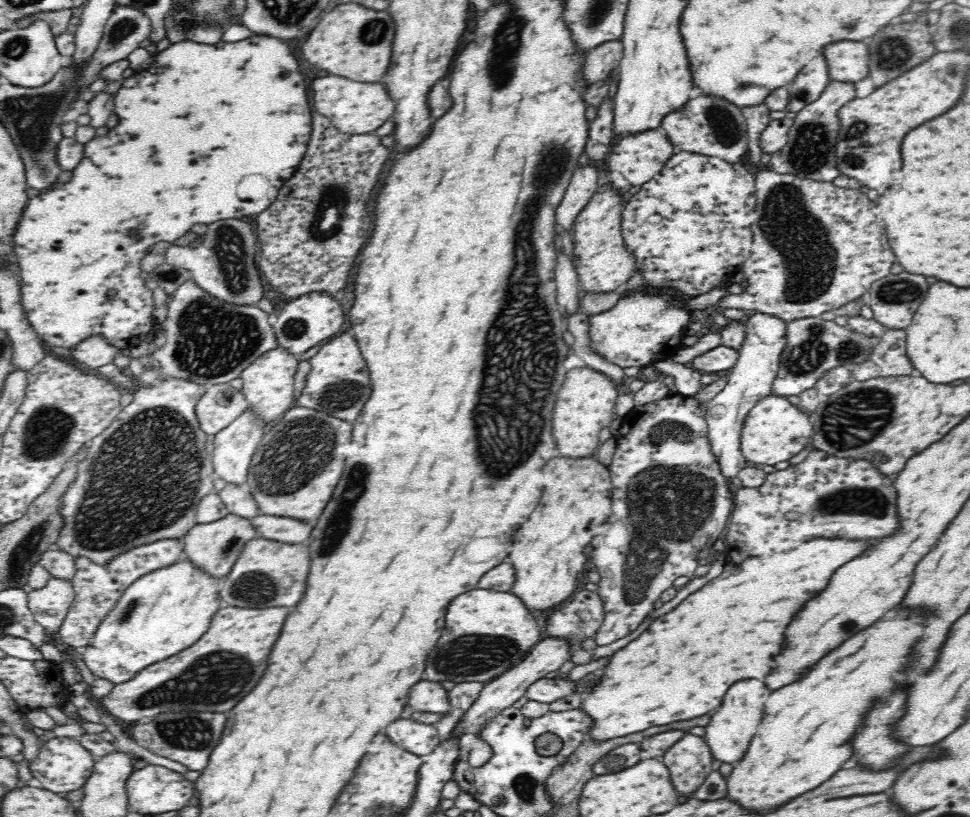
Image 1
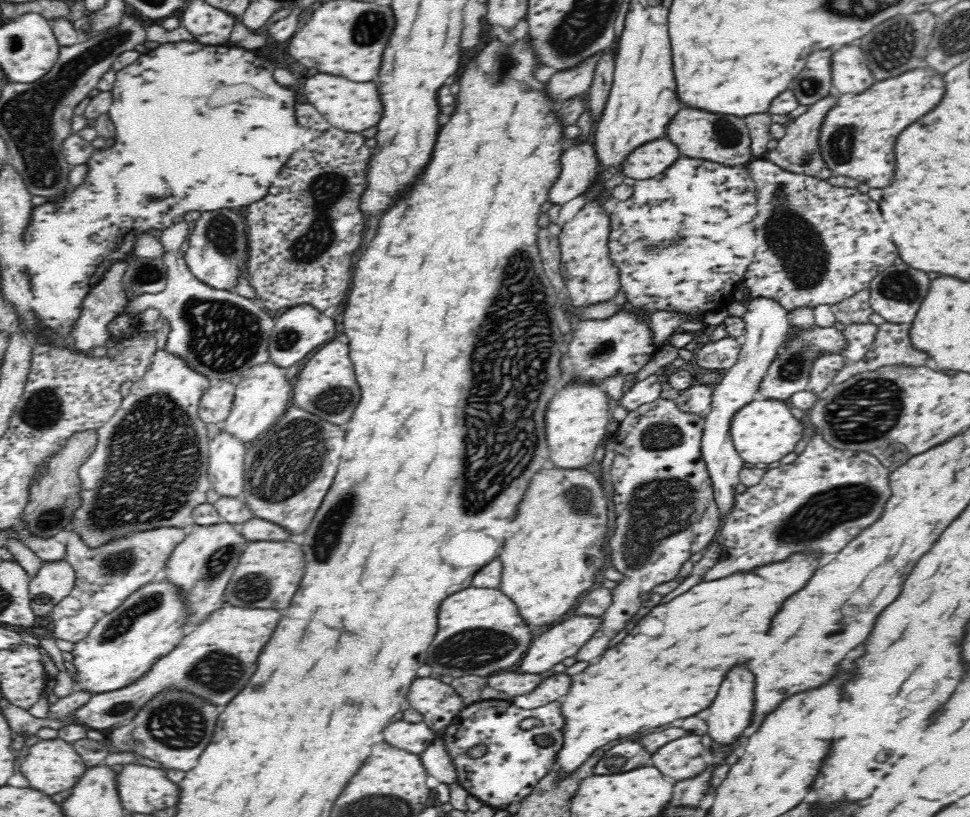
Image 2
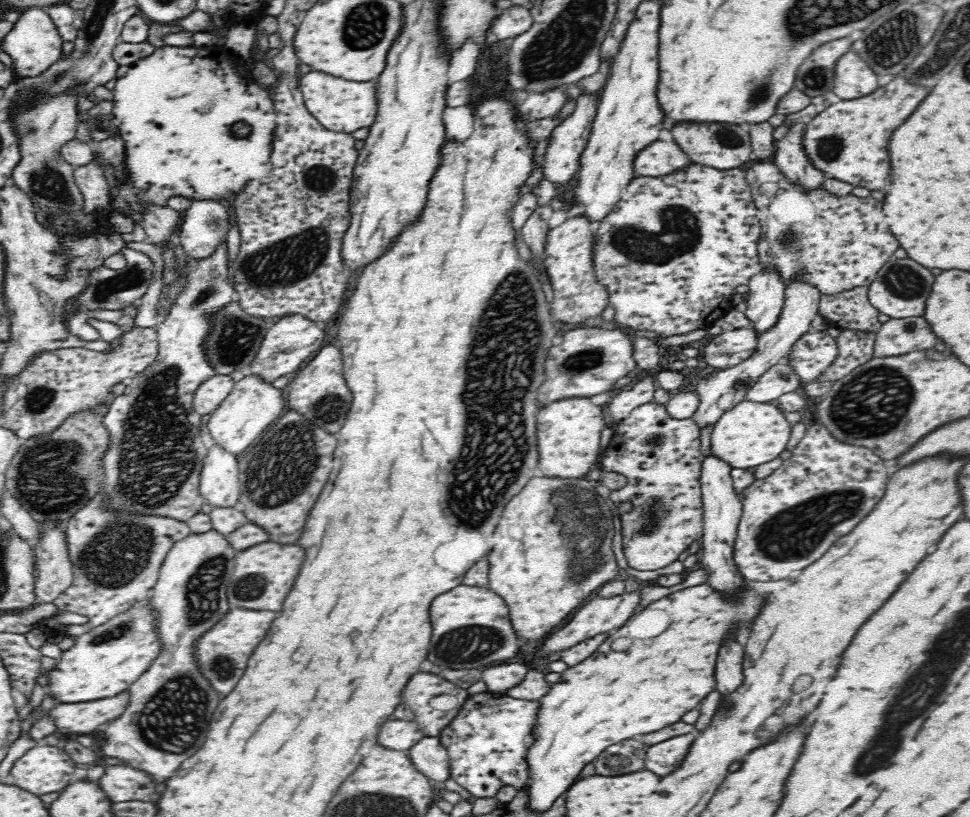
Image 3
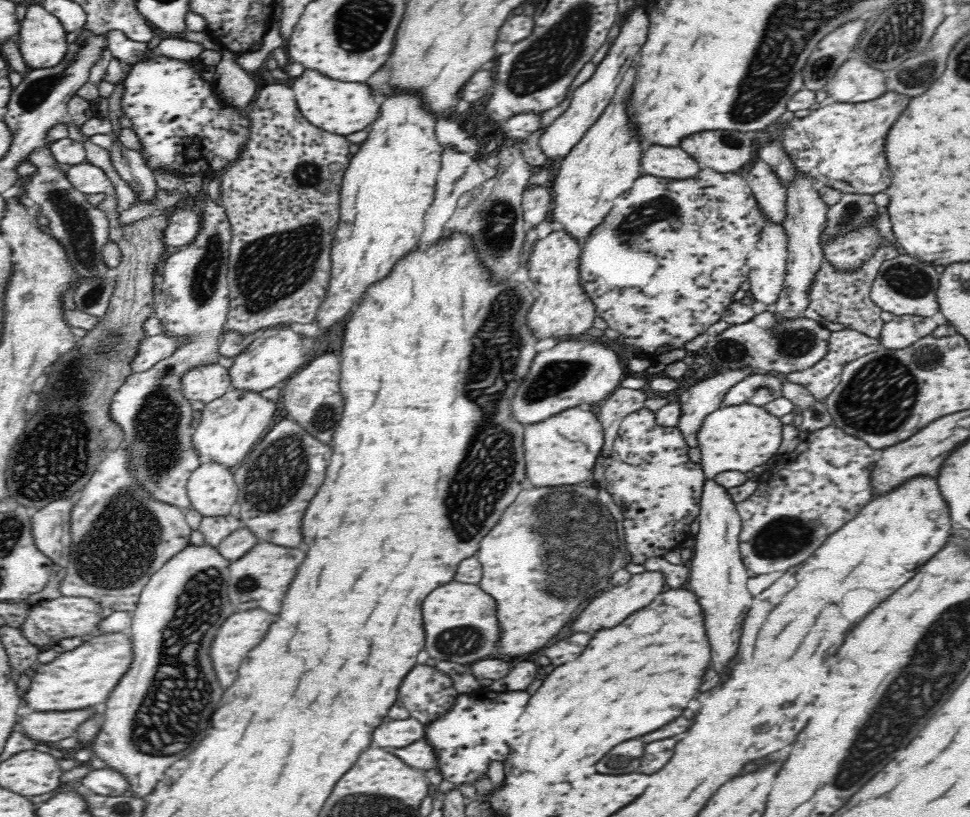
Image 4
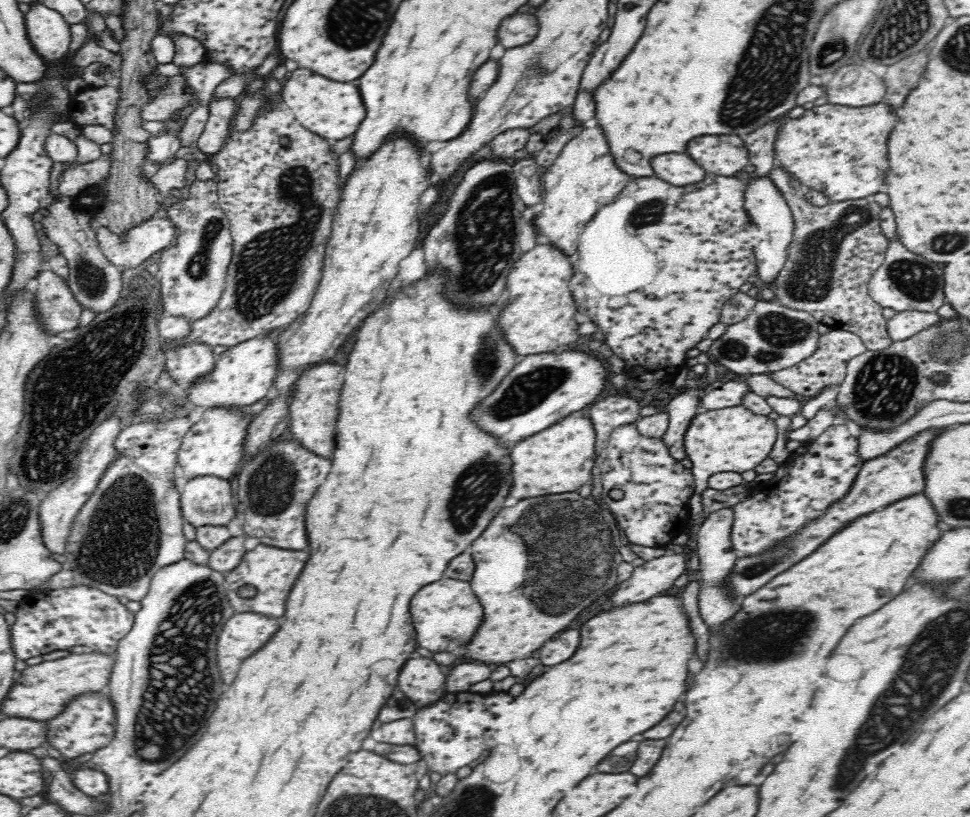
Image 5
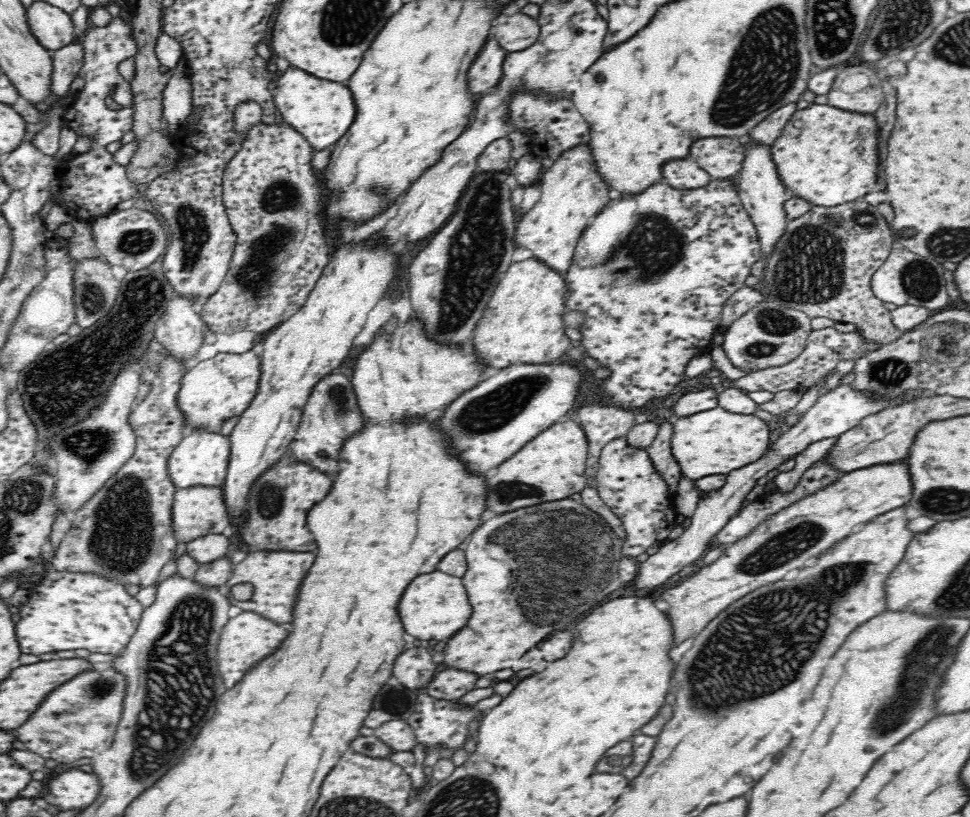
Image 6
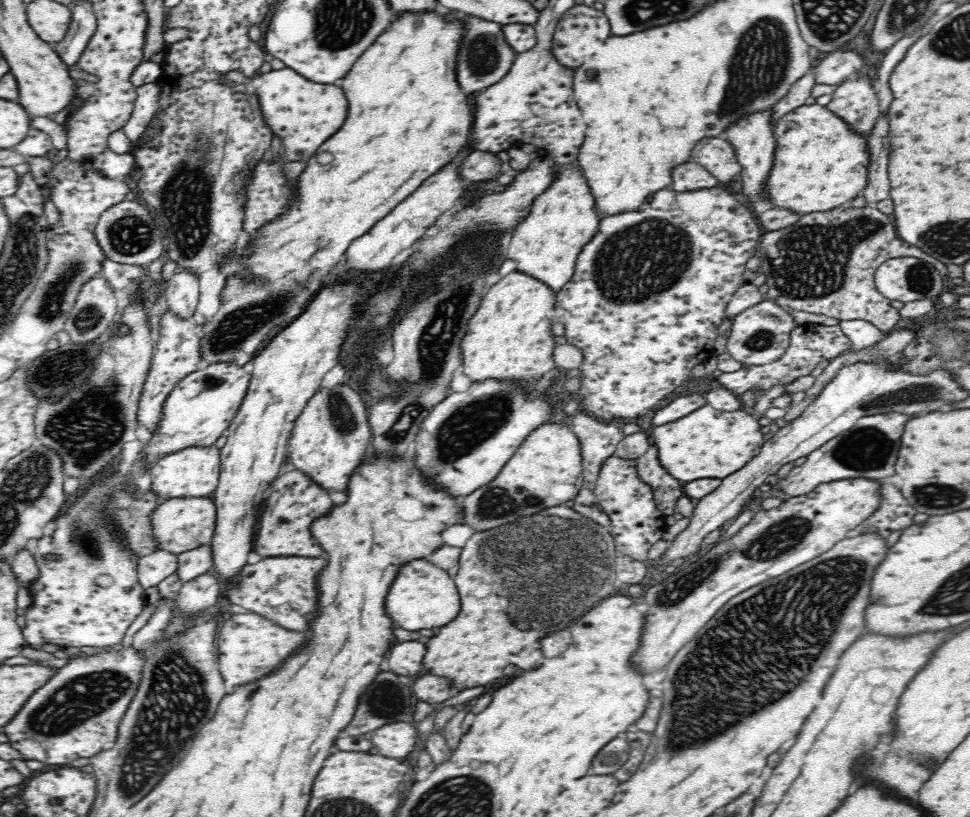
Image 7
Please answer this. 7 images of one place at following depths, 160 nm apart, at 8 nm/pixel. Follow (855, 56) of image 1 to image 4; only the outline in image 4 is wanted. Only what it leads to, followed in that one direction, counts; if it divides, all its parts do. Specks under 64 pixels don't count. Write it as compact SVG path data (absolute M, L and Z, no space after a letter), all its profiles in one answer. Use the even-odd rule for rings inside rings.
M845 60L830 84L824 88L829 101L862 103L886 92L884 72L878 72L862 60Z

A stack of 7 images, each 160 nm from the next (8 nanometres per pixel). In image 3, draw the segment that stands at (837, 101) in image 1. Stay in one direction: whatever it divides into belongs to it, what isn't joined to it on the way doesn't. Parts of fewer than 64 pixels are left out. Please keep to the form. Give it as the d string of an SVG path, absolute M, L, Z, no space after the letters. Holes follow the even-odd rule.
M798 122L784 129L785 135L775 142L776 150L770 160L782 171L782 174L793 183L804 188L822 187L826 174L811 163L803 147L805 126Z

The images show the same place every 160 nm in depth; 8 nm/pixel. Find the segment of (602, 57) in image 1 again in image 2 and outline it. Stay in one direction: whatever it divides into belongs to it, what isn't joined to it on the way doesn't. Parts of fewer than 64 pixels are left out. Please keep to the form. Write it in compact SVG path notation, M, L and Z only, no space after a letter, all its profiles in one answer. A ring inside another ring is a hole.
M603 52L592 54L574 68L552 75L547 82L547 94L561 102L586 93L594 80L595 68L602 55Z

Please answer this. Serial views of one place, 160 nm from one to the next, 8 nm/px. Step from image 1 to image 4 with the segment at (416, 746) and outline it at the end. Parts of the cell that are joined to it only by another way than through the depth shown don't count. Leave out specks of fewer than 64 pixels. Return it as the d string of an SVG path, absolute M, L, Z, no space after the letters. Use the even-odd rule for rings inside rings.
M414 717L408 720L390 720L376 728L374 744L382 748L404 748L424 736L424 725Z

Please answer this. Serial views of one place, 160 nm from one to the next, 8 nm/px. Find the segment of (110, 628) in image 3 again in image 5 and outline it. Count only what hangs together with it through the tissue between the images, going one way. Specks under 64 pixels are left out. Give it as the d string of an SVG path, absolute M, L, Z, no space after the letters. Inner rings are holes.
M88 652L73 653L56 660L42 661L36 666L28 666L10 688L10 694L2 702L2 712L6 716L19 716L32 720L50 720L65 711L67 704L77 696L105 691L114 670L115 653Z

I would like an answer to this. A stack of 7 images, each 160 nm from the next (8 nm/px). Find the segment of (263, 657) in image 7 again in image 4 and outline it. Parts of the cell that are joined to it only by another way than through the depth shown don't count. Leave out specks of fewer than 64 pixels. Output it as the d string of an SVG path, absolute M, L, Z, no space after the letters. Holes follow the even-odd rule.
M248 610L248 612L238 612L238 614L232 614L218 630L218 634L214 636L214 642L212 642L212 650L210 650L210 658L212 658L212 664L214 664L214 670L216 670L216 676L220 680L220 684L224 688L230 688L238 676L238 668L240 668L240 662L246 658L246 654L252 650L252 646L260 644L262 638L266 636L270 624L278 620L278 616L274 614L268 614L268 612L262 612L262 610Z

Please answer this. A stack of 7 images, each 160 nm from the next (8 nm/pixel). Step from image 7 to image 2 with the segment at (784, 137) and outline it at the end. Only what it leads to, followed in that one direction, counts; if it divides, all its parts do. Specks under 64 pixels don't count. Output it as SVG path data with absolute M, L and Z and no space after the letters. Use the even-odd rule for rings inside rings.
M916 68L912 72L904 72L898 78L882 80L870 88L857 93L856 96L839 101L826 113L819 136L822 156L834 175L855 178L858 183L868 184L870 188L886 188L894 178L894 154L892 148L896 144L898 134L908 128L914 120L922 118L926 112L934 110L944 96L944 80L942 74L932 72L932 68Z

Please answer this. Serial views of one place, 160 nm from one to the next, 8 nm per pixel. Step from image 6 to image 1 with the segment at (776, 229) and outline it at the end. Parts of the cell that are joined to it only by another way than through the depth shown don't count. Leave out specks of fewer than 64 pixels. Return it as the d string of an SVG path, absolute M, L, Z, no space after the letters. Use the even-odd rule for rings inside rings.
M766 313L749 314L745 320L745 339L739 348L736 364L728 370L727 383L722 392L708 401L705 411L708 423L708 440L712 453L718 456L722 474L728 479L746 468L746 458L741 451L741 434L748 413L773 394L773 382L779 371L782 351L786 346L786 321Z

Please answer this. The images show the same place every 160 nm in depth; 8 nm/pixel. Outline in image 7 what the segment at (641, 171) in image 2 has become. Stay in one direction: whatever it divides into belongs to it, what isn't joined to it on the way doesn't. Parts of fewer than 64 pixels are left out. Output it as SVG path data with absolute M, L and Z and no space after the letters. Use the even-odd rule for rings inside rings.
M680 164L672 172L672 190L676 192L690 192L698 189L718 187L718 181L706 168L698 164Z

